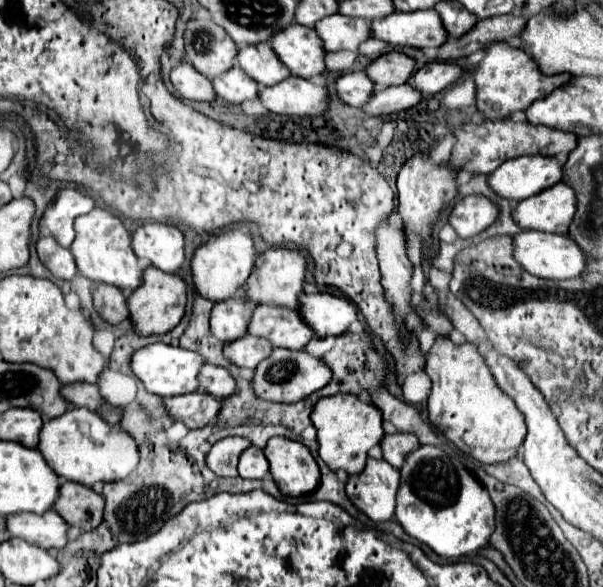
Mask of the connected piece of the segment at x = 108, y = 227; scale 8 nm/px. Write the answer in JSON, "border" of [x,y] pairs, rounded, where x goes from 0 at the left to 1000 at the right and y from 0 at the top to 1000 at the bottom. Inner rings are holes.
{"border":[[[158,353],[144,366],[131,366],[124,373],[128,404],[118,417],[128,458],[134,468],[154,475],[158,482],[191,486],[204,496],[221,496],[237,479],[237,458],[231,455],[231,441],[217,428],[217,397],[207,390],[201,373],[177,356]]]}

